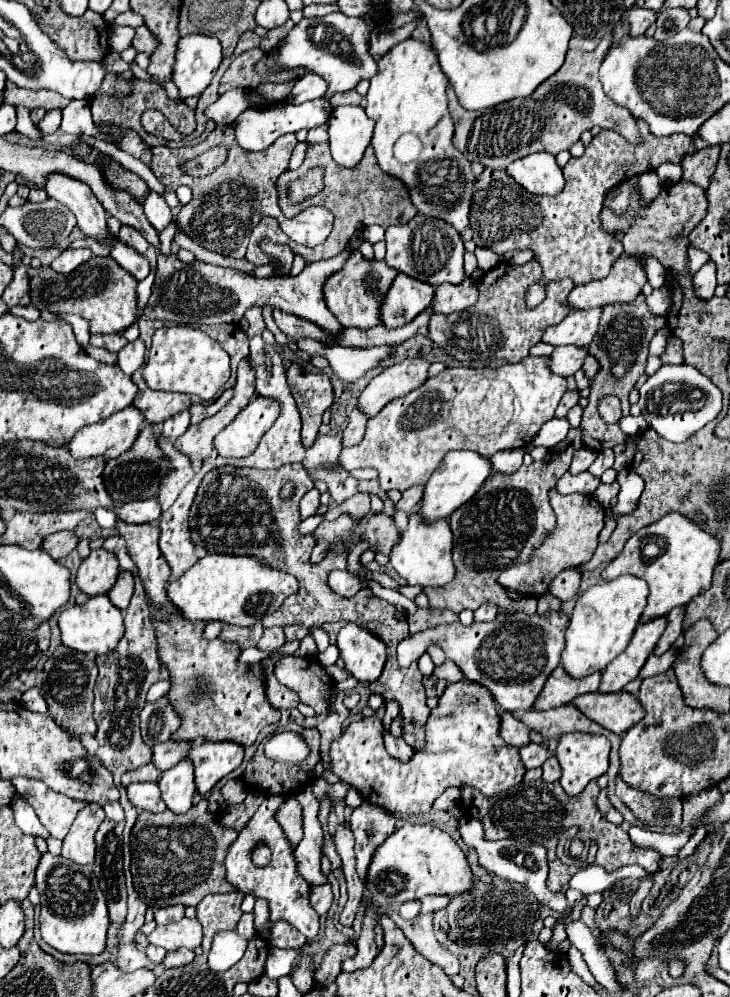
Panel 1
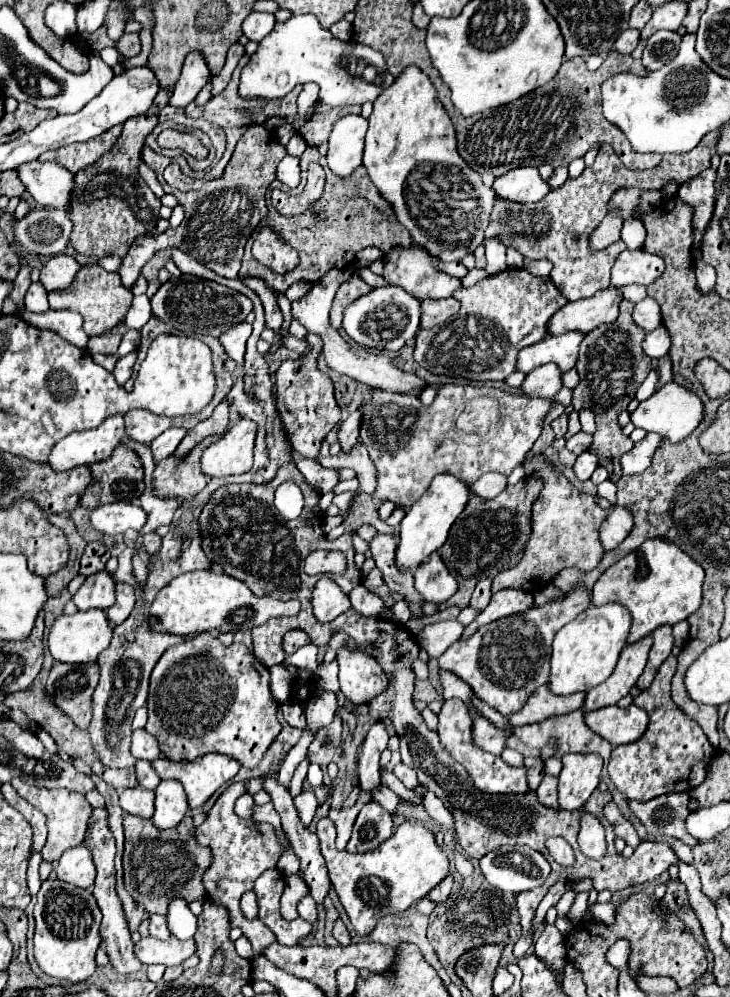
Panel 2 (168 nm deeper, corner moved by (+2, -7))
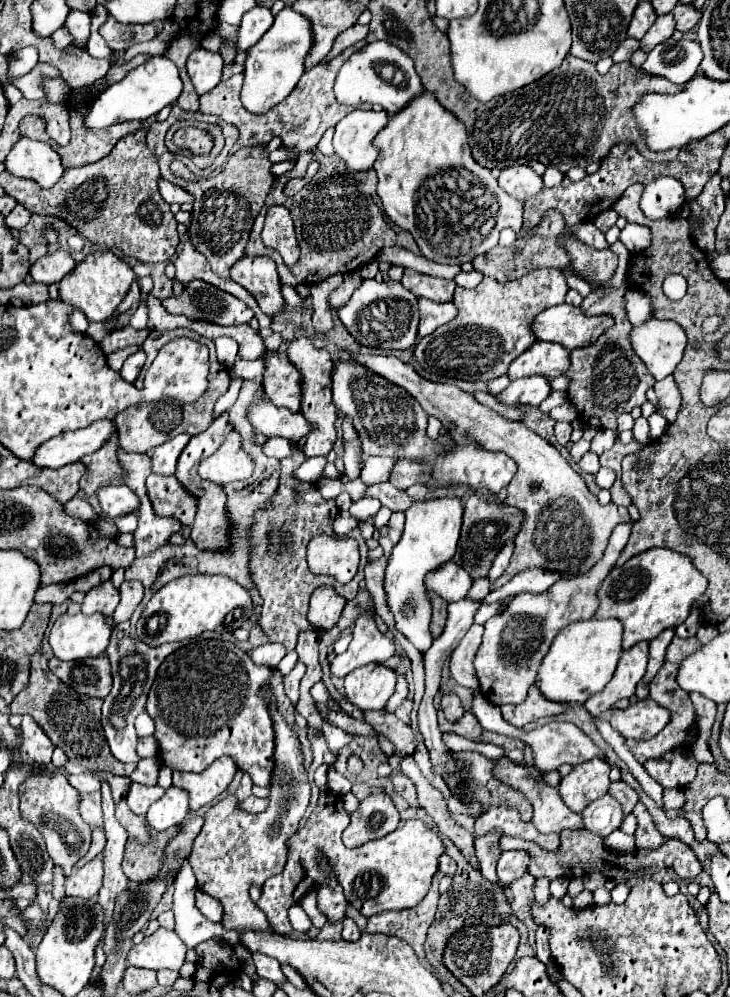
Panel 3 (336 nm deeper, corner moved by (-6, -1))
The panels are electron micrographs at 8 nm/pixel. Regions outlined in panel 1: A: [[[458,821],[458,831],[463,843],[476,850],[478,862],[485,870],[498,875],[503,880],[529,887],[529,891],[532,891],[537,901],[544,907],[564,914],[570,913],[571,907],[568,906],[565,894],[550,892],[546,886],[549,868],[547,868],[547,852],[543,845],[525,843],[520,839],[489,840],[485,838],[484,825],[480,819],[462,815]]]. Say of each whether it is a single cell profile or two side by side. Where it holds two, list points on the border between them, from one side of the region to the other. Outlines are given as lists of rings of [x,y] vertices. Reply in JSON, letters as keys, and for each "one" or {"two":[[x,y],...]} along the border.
{"A":"one"}

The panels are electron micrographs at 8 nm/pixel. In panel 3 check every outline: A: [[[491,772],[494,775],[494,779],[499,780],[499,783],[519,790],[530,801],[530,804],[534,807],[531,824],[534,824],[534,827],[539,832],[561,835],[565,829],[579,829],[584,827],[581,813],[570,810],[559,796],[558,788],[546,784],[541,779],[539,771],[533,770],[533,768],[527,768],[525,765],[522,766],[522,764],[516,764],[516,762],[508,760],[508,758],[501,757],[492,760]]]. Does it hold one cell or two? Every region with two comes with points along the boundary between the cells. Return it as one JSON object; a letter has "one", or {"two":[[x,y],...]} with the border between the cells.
{"A":"one"}

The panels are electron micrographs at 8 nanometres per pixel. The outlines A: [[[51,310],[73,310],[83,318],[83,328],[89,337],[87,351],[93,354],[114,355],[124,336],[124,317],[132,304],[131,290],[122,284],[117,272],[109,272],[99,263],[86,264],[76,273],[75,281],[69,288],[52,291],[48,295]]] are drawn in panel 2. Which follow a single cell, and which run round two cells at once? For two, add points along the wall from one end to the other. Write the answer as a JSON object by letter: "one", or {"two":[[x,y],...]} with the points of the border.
{"A":{"two":[[122,323],[118,323],[110,331],[89,337]]}}

